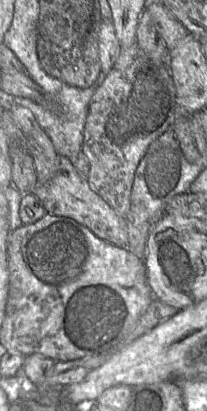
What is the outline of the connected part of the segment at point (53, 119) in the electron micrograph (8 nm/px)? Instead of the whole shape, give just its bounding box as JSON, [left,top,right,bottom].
[26,84,95,165]

